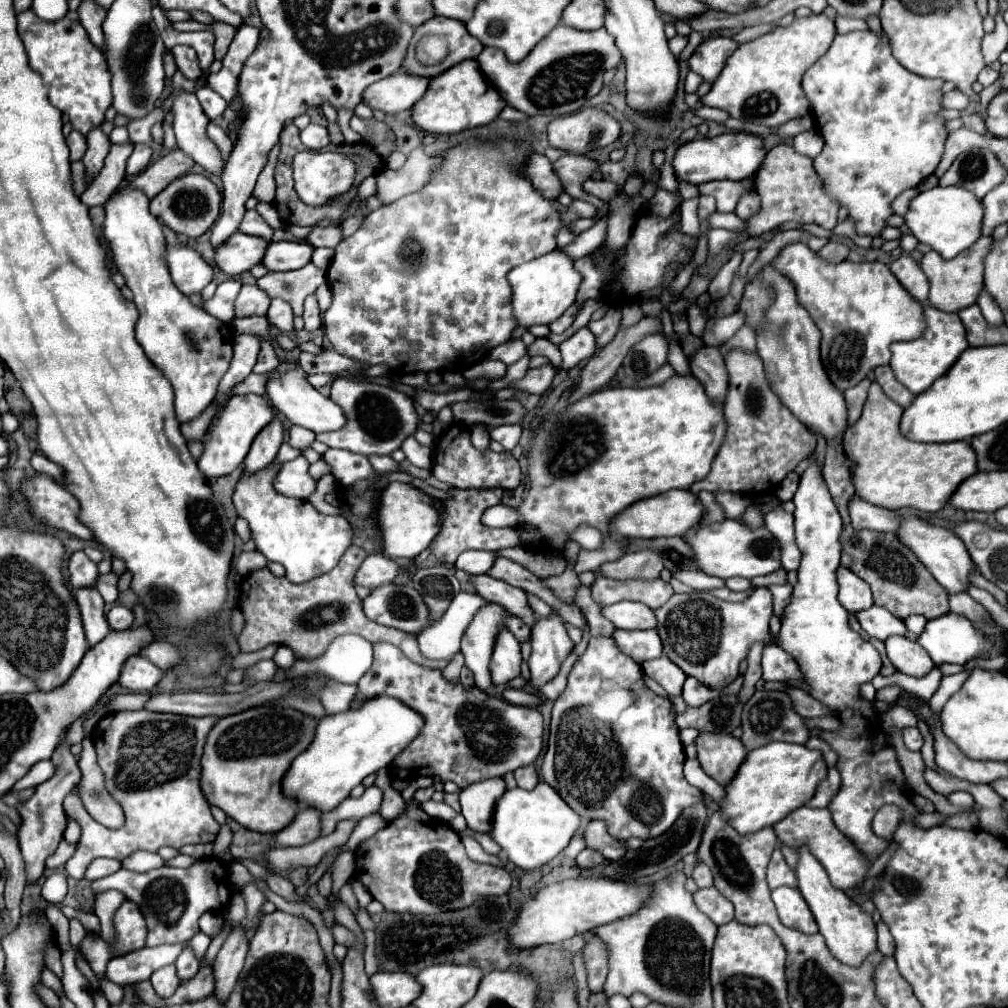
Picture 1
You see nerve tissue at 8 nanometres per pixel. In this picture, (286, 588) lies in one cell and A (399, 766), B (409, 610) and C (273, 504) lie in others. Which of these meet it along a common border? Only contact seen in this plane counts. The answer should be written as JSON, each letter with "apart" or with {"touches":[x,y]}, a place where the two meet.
{"A":{"touches":[407,657]},"B":{"touches":[384,625]},"C":{"touches":[321,574]}}

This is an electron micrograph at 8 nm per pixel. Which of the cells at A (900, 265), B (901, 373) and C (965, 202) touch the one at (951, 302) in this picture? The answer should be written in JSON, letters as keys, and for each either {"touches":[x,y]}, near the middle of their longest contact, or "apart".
{"A":{"touches":[927,281]},"B":{"touches":[941,309]},"C":{"touches":[958,253]}}

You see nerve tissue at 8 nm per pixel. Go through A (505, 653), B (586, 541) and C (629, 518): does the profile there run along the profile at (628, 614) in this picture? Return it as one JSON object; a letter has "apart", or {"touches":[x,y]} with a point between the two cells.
{"A":"apart","B":"apart","C":"apart"}

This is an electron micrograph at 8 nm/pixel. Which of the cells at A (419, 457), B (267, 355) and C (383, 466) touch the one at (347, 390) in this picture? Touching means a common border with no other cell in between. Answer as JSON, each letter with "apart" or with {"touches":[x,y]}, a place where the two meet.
{"A":{"touches":[404,439]},"B":"apart","C":{"touches":[380,455]}}

